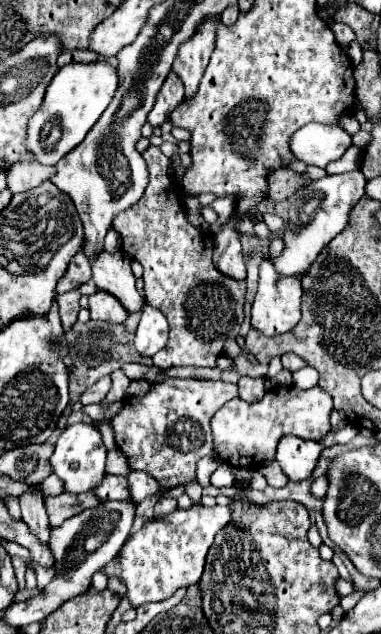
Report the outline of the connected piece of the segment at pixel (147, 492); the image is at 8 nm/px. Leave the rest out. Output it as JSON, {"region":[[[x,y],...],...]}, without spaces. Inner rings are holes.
{"region":[[[130,471],[128,481],[132,485],[132,497],[136,499],[136,503],[142,503],[146,497],[154,497],[164,493],[164,489],[156,483],[156,479],[150,479],[144,471]]]}

